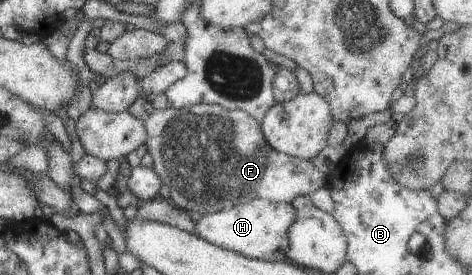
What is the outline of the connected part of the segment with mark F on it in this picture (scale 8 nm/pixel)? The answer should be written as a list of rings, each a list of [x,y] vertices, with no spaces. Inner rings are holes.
[[[194,104],[182,109],[153,109],[144,123],[147,130],[144,144],[153,158],[155,172],[159,174],[161,182],[169,186],[169,200],[187,211],[209,214],[249,202],[253,198],[291,203],[297,196],[309,195],[326,186],[327,176],[315,168],[310,159],[283,154],[271,148],[260,129],[260,122],[243,110],[228,111],[212,104]]]

